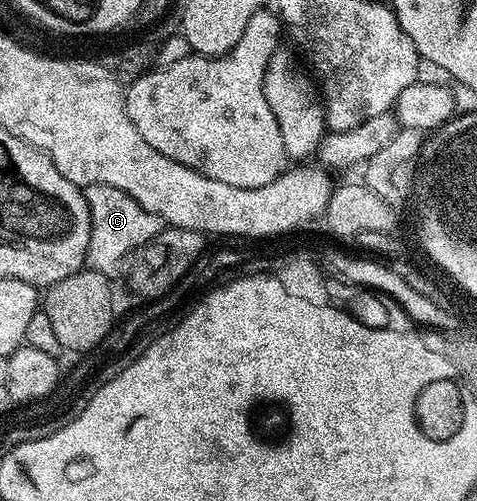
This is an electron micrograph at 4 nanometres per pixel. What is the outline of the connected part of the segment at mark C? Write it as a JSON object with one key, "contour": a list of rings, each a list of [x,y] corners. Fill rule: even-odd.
{"contour":[[[108,185],[85,186],[88,215],[90,216],[90,238],[86,252],[86,265],[102,273],[105,277],[113,278],[118,268],[125,266],[134,252],[153,237],[158,236],[164,228],[164,222],[152,211],[144,211],[132,195],[120,191],[120,187]]]}

